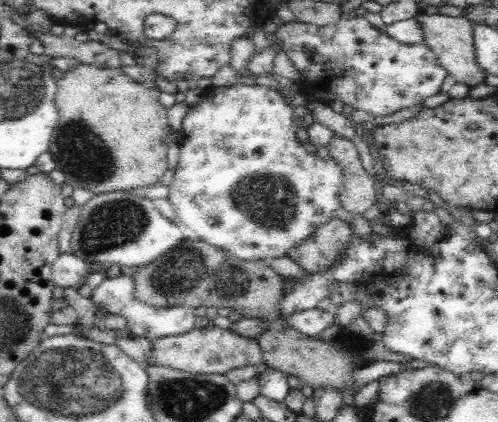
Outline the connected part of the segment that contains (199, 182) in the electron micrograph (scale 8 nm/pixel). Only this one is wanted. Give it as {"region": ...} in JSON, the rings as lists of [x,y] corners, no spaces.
{"region":[[[235,83],[229,87],[212,86],[204,91],[203,97],[189,106],[186,110],[186,116],[182,118],[182,126],[178,130],[178,162],[174,168],[172,182],[168,184],[167,200],[174,210],[174,214],[183,228],[187,229],[191,237],[203,240],[207,244],[216,246],[224,252],[232,254],[240,260],[272,260],[286,255],[290,249],[294,249],[305,238],[310,236],[320,224],[328,221],[330,212],[338,208],[337,196],[346,188],[345,186],[345,168],[338,165],[337,160],[320,160],[314,156],[306,154],[307,146],[300,146],[296,142],[297,129],[293,121],[293,109],[282,99],[282,96],[276,89],[265,87],[264,85],[246,85]]]}

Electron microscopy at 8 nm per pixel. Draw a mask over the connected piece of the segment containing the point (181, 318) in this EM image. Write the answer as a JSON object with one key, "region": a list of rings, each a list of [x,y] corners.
{"region":[[[104,275],[92,290],[90,299],[100,311],[119,314],[122,318],[125,318],[126,325],[124,330],[148,340],[182,335],[194,330],[194,322],[196,322],[197,317],[196,313],[194,313],[194,308],[183,306],[156,308],[146,304],[138,300],[138,297],[134,297],[134,278],[130,278],[130,276],[106,278],[106,275]]]}

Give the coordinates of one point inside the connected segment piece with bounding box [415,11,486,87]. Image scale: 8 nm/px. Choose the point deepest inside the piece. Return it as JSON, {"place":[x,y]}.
{"place":[450,38]}

